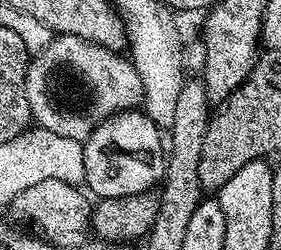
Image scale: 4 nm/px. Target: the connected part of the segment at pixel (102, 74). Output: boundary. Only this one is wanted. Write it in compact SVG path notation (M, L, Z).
M54 35L49 45L36 53L29 62L27 102L30 117L35 121L36 127L63 134L63 138L75 138L84 142L104 120L117 115L118 112L136 109L144 98L143 82L139 82L139 74L132 59L78 36Z

